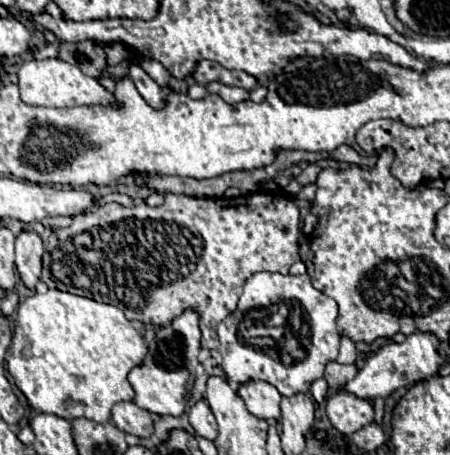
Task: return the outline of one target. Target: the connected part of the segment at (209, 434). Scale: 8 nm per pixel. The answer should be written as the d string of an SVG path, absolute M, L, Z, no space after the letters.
M205 399L197 401L191 411L189 411L189 421L193 425L193 429L197 431L197 435L201 437L207 437L207 439L215 439L217 437L217 421L213 417L213 411L211 407L207 405Z

